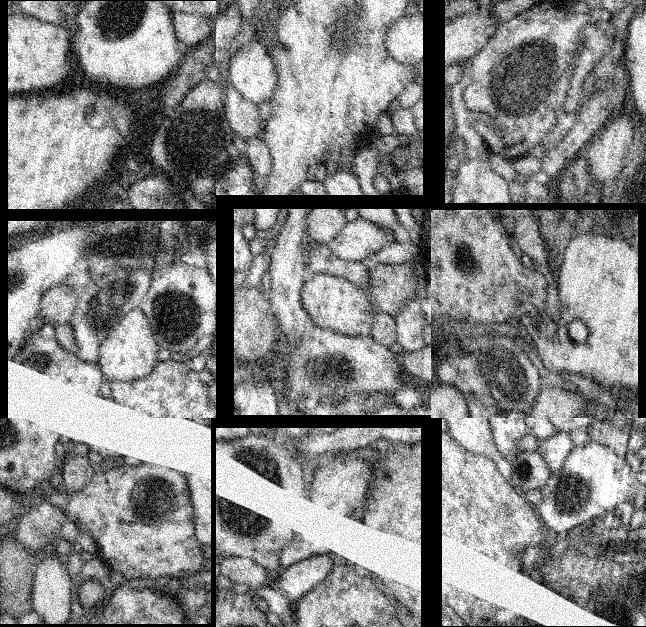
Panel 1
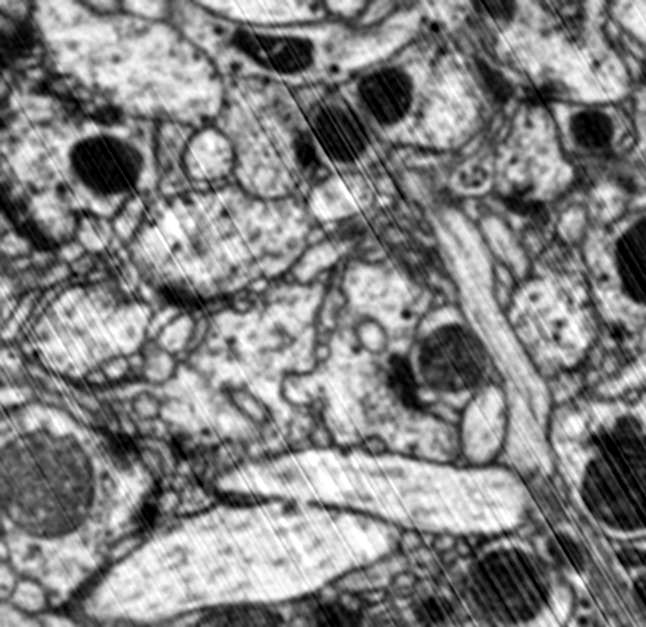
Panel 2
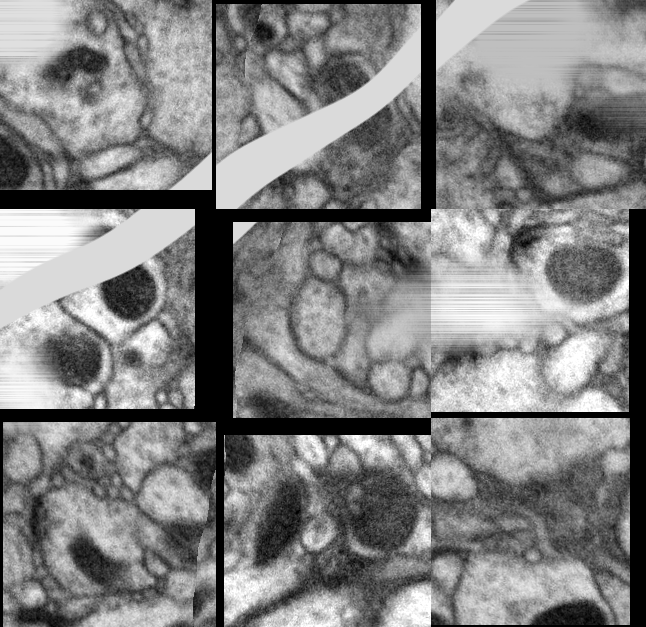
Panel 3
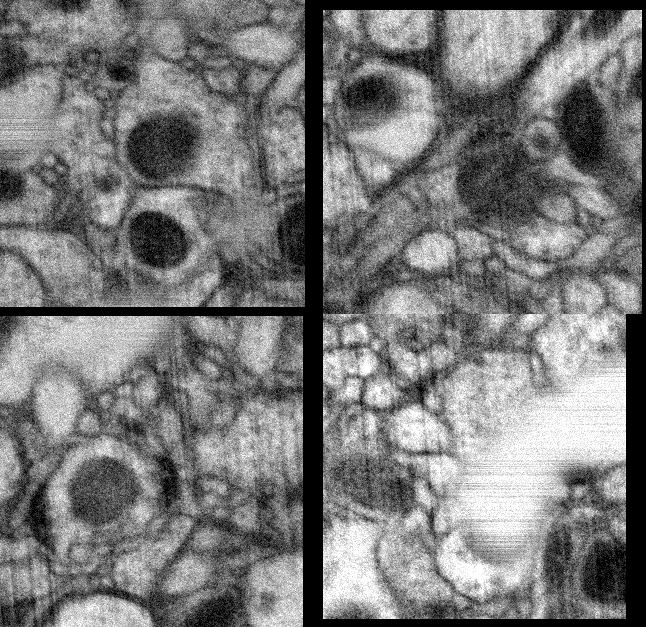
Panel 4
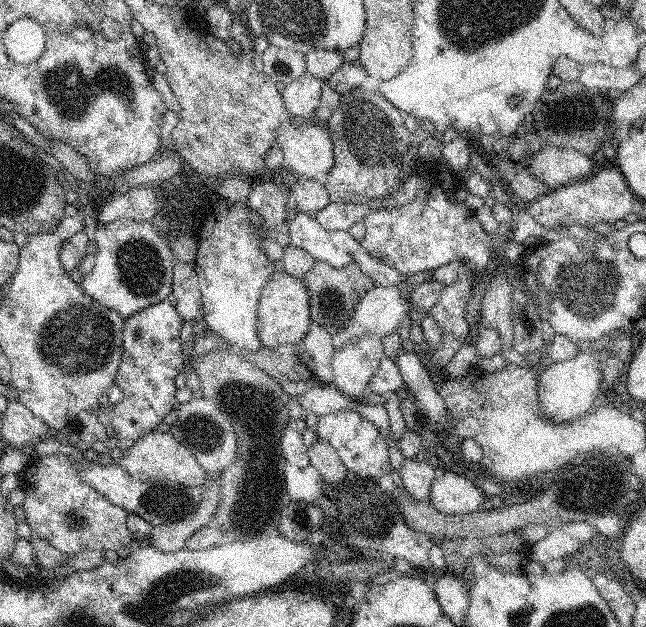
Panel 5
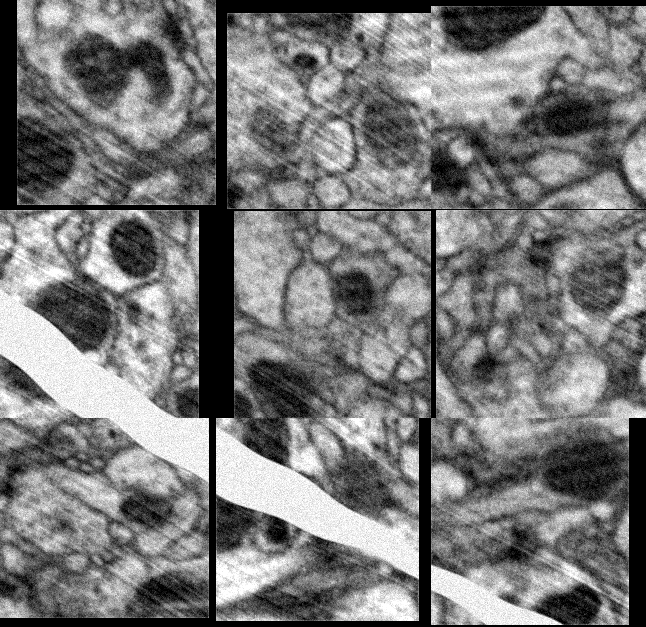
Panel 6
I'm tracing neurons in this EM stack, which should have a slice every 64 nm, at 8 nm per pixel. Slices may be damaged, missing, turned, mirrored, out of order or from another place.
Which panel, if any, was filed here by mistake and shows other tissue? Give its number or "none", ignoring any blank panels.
2

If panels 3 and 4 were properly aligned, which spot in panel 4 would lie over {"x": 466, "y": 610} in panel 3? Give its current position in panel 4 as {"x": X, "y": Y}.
{"x": 337, "y": 154}

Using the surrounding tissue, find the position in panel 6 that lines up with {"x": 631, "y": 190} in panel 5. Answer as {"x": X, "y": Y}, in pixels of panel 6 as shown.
{"x": 633, "y": 193}

